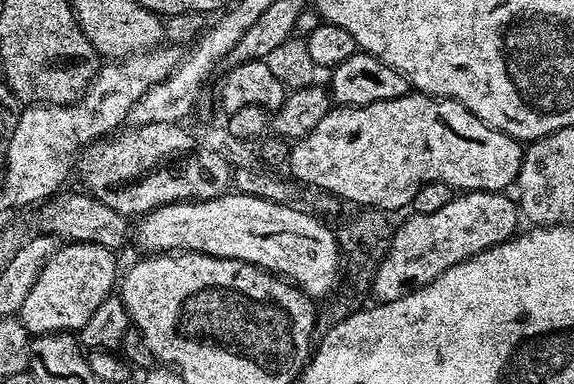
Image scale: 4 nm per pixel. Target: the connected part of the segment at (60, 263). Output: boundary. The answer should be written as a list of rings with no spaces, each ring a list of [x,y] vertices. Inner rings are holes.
[[[92,242],[66,243],[55,251],[40,271],[24,307],[20,320],[31,335],[81,331],[92,319],[92,311],[100,307],[106,297],[115,292],[120,277],[115,250]],[[115,280],[115,281],[114,281]]]

